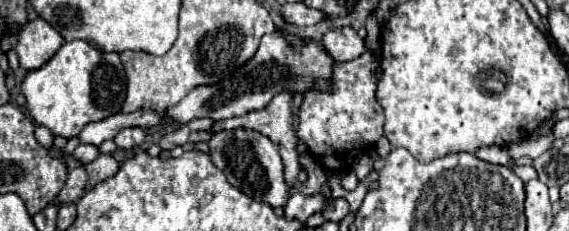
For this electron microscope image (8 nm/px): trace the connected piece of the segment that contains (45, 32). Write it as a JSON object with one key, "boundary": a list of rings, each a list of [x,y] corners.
{"boundary":[[[41,16],[35,20],[29,20],[21,30],[17,38],[17,54],[19,62],[25,70],[41,68],[63,44],[63,36]]]}

